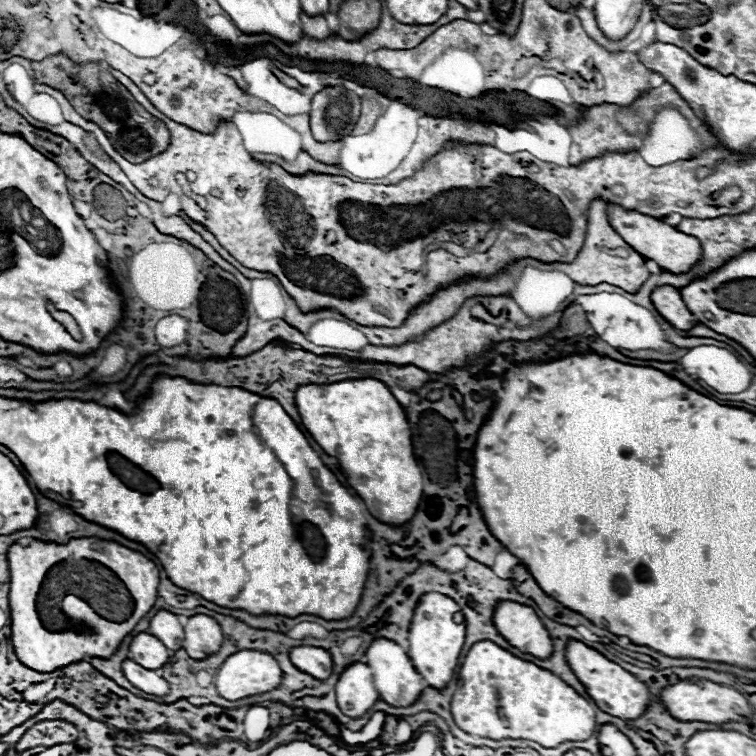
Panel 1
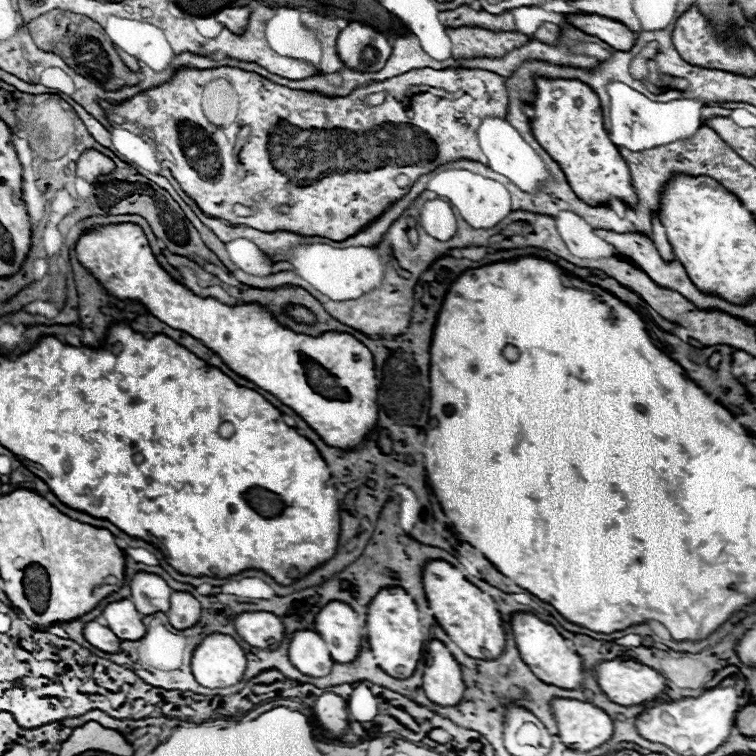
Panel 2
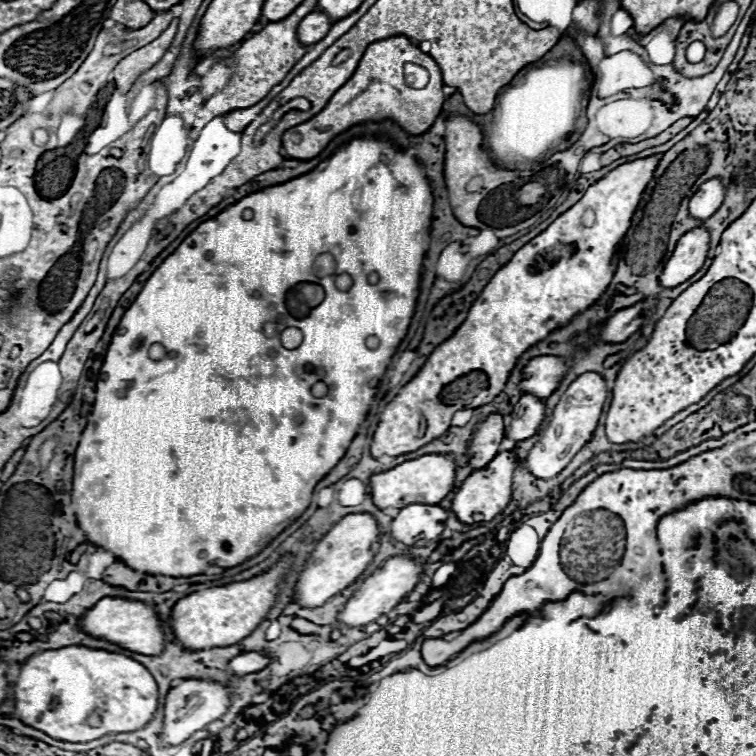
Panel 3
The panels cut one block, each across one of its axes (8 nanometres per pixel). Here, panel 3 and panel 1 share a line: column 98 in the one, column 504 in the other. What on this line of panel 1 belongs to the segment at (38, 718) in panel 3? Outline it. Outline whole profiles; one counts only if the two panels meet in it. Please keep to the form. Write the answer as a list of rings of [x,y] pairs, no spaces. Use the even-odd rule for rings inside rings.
[[[490,640],[476,642],[462,660],[450,712],[458,728],[492,740],[534,740],[544,748],[586,740],[594,734],[594,704],[574,692],[556,674],[516,658]]]

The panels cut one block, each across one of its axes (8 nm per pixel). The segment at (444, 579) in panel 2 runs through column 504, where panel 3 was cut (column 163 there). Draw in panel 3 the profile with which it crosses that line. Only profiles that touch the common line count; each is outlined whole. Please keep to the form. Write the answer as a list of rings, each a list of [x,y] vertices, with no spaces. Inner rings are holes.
[[[102,598],[100,602],[96,602],[96,606],[92,606],[92,610],[86,610],[82,614],[78,626],[88,636],[118,644],[120,648],[126,648],[130,652],[160,654],[160,650],[164,648],[164,632],[160,628],[158,614],[144,602],[134,602],[126,598]]]

